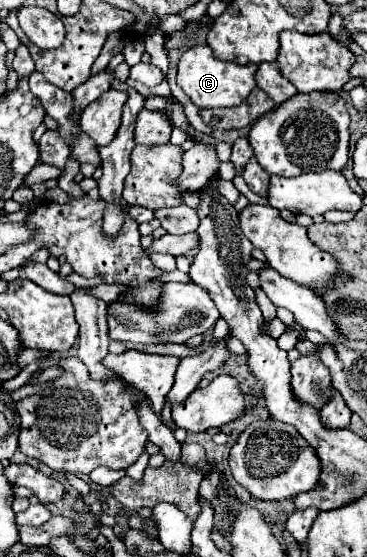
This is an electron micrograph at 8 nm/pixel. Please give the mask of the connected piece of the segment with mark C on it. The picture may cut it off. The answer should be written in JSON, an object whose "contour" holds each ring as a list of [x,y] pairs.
{"contour":[[[193,45],[179,59],[177,85],[201,109],[235,107],[255,89],[255,71],[257,65],[237,65],[229,61],[219,61],[213,57],[213,51],[207,45]]]}

